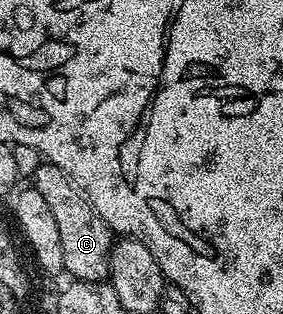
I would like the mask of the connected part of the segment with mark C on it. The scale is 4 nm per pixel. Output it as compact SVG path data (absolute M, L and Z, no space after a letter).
M42 162L36 173L30 178L31 183L42 194L50 214L54 214L54 223L58 225L58 234L62 241L62 262L64 272L80 282L104 282L109 279L112 263L112 245L114 233L106 222L90 206L84 193L72 183L72 179L58 166Z

